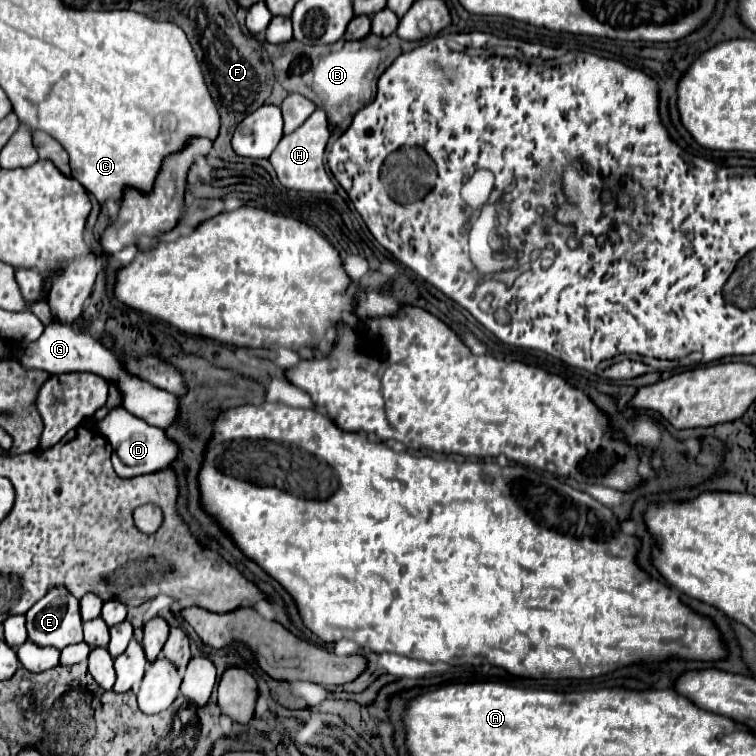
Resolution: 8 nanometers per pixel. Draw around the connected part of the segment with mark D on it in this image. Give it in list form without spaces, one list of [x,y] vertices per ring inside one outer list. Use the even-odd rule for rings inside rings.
[[[123,406],[111,408],[107,412],[107,416],[97,422],[97,428],[111,442],[111,446],[113,446],[113,466],[115,466],[117,474],[123,476],[123,478],[163,470],[179,458],[179,444],[175,440],[171,440],[161,428],[149,426],[147,422],[129,414]]]

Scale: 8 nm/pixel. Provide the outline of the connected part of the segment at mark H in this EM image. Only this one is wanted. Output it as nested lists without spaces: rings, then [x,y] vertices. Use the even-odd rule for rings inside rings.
[[[315,110],[301,128],[297,128],[293,134],[283,136],[277,148],[273,150],[269,162],[273,164],[279,182],[287,190],[295,190],[295,192],[335,192],[335,184],[327,176],[323,166],[323,152],[327,142],[329,142],[327,116],[323,110]]]

